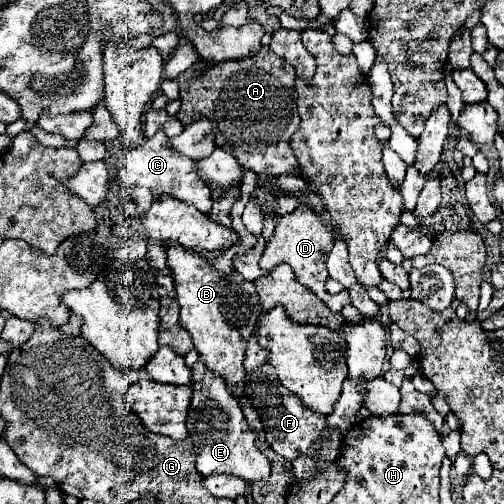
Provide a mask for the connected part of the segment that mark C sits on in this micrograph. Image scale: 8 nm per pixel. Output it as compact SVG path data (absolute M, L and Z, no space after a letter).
M157 131L155 137L145 139L143 147L119 149L117 171L119 171L121 187L127 191L127 195L133 197L139 215L143 215L151 207L151 201L157 195L171 195L179 201L195 205L203 213L207 213L213 205L211 189L207 187L207 183L203 183L203 179L197 173L197 161L177 153L175 149L171 149L169 139L163 131Z

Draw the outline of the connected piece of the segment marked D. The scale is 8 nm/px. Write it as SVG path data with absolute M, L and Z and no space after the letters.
M299 203L295 207L293 213L289 215L283 215L279 221L277 221L277 227L275 227L275 233L273 237L267 241L267 247L263 251L263 257L259 261L261 269L263 271L273 271L275 265L279 263L289 263L297 275L297 281L303 283L305 287L309 287L311 291L315 291L315 295L319 295L319 299L323 299L323 303L331 309L331 311L341 311L343 305L351 303L349 295L329 295L325 291L325 281L327 281L327 269L325 269L325 259L331 251L335 243L335 235L333 231L315 215L315 211L305 205L305 203Z

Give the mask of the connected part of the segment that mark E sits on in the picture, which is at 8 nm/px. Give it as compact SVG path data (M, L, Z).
M205 373L201 381L193 383L193 397L187 413L189 437L197 449L197 471L207 477L211 473L229 473L245 481L267 479L271 475L269 459L255 447L257 435L249 429L239 401L229 393L223 377Z

